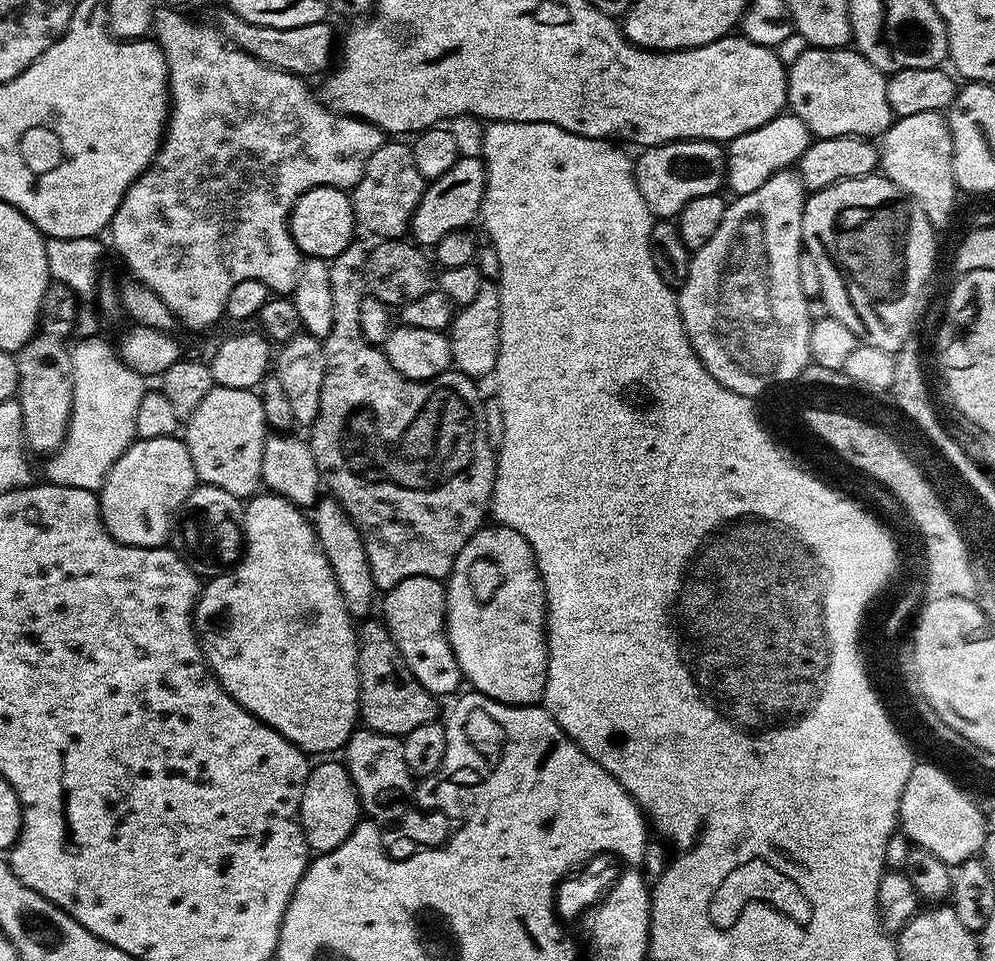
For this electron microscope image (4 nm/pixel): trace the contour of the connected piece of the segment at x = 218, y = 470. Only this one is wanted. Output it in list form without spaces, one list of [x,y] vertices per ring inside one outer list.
[[[213,386],[198,410],[186,421],[186,443],[194,462],[197,481],[221,488],[241,498],[257,495],[261,487],[262,450],[270,429],[262,414],[259,391]]]

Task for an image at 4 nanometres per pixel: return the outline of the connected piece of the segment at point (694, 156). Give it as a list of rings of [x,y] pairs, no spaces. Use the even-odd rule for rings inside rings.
[[[676,140],[672,144],[653,144],[641,152],[644,153],[634,160],[636,185],[648,209],[657,217],[679,217],[686,202],[706,194],[717,194],[725,187],[728,158],[723,143],[715,140]]]

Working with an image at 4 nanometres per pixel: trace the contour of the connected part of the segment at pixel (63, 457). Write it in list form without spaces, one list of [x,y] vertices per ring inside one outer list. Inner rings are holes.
[[[103,335],[85,336],[71,345],[72,417],[64,443],[45,459],[47,483],[99,493],[118,458],[137,439],[134,422],[146,391],[146,380],[122,363],[117,349],[104,339]]]

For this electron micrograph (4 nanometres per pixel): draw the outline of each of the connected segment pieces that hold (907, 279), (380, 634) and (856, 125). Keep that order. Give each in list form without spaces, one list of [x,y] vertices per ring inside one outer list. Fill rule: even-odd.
[[[873,174],[854,178],[853,180],[840,180],[837,184],[826,186],[822,190],[811,193],[804,201],[804,213],[802,214],[802,238],[804,239],[803,251],[814,256],[818,265],[819,277],[821,278],[821,292],[819,299],[824,300],[827,315],[838,318],[846,330],[850,330],[856,335],[857,341],[870,346],[878,346],[878,350],[896,354],[904,343],[913,335],[912,323],[916,320],[916,307],[920,304],[920,295],[924,292],[924,287],[928,284],[928,279],[932,276],[932,267],[936,264],[936,236],[937,229],[933,228],[930,218],[918,206],[914,198],[910,198],[894,182],[890,182],[883,174]]]
[[[368,618],[359,625],[356,668],[360,672],[359,715],[372,731],[403,738],[410,730],[437,719],[437,697],[431,696],[414,678],[414,674],[400,657],[400,651],[383,619]]]
[[[846,48],[803,49],[805,52],[788,68],[788,102],[791,115],[802,118],[813,137],[825,140],[835,136],[876,138],[888,131],[894,113],[886,96],[888,85],[885,73],[878,71],[861,52]]]

